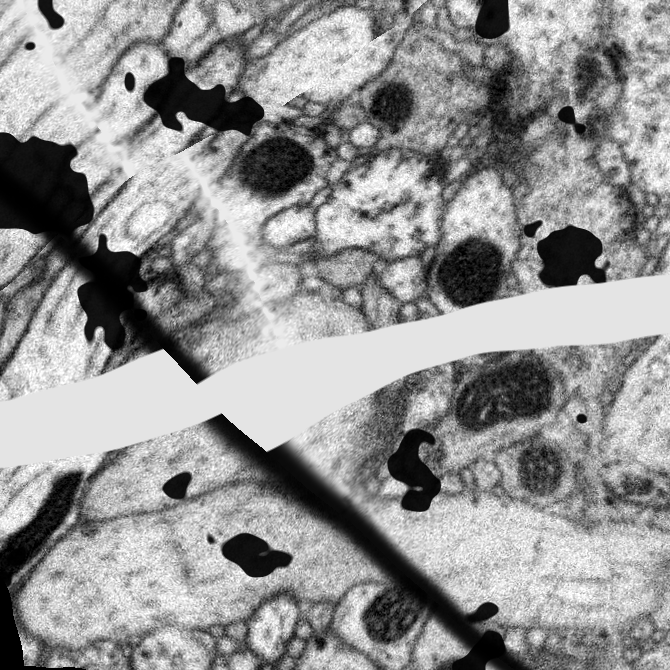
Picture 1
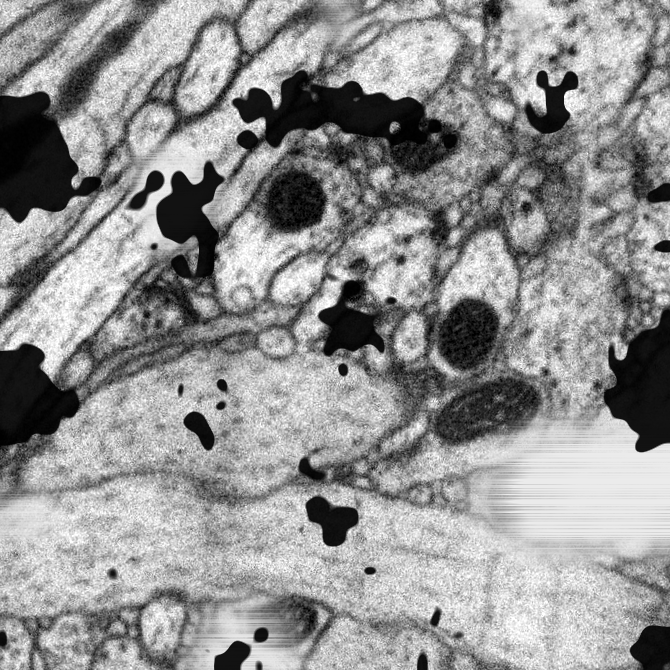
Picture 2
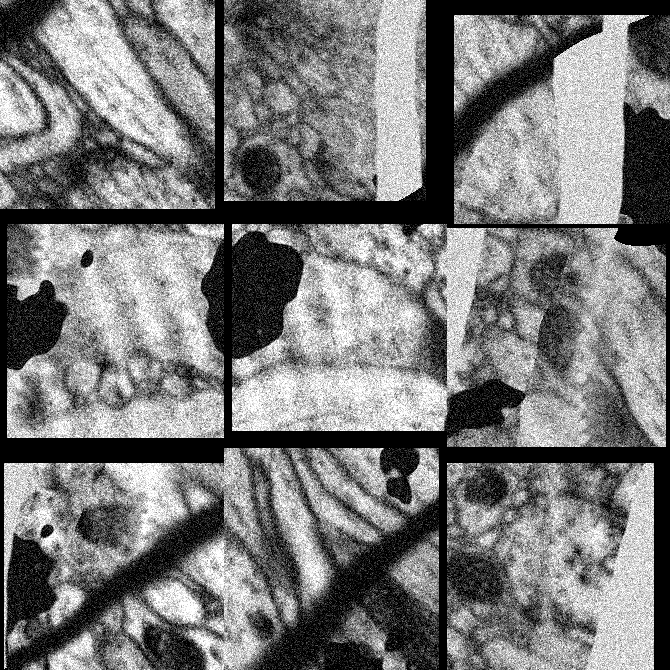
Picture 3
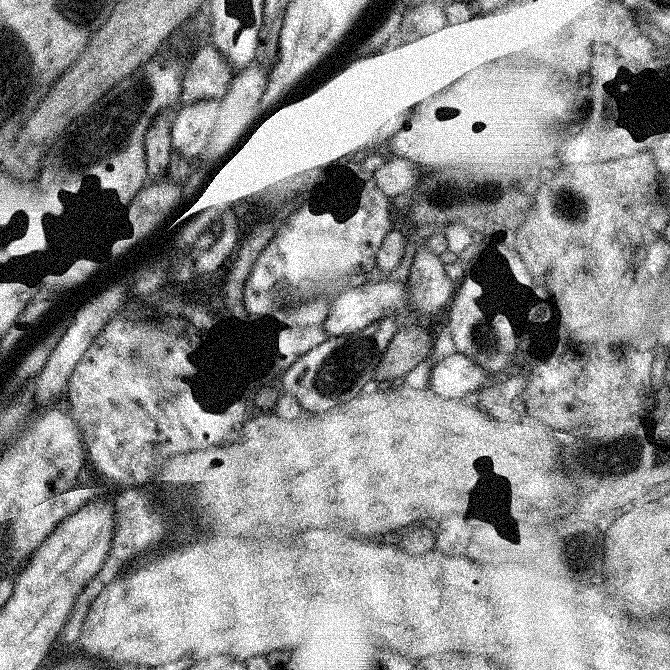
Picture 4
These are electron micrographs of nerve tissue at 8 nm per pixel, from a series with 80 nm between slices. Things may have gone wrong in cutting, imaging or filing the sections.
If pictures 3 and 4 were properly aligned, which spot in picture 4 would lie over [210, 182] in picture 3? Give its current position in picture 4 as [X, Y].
[74, 329]

